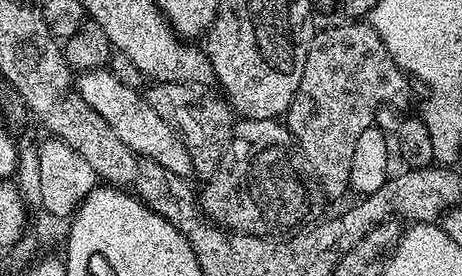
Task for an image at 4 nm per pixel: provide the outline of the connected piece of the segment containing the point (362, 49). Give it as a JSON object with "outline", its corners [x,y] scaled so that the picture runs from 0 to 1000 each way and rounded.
{"outline":[[[753,72],[747,94],[719,94],[695,123],[693,112],[677,120],[662,203],[662,246],[654,261],[645,333],[623,395],[619,453],[699,699],[703,688],[719,717],[736,717],[745,699],[755,699],[766,522],[775,522],[775,493],[784,493],[784,478],[792,478],[792,464],[812,446],[814,402],[825,384],[866,391],[883,355],[883,297],[887,301],[885,272],[866,250],[866,236],[827,159],[818,116],[794,76]]]}

